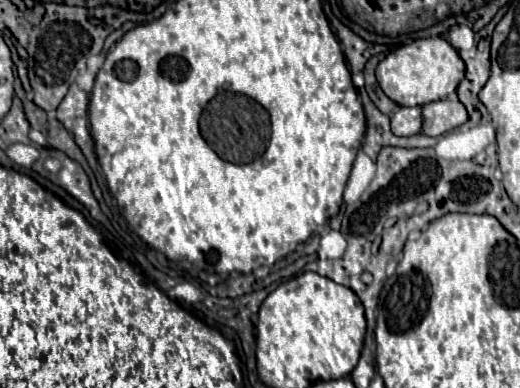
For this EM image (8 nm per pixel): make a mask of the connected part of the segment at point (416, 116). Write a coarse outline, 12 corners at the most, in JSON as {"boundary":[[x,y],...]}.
{"boundary":[[399,107],[391,131],[411,137],[421,131],[421,107]]}

